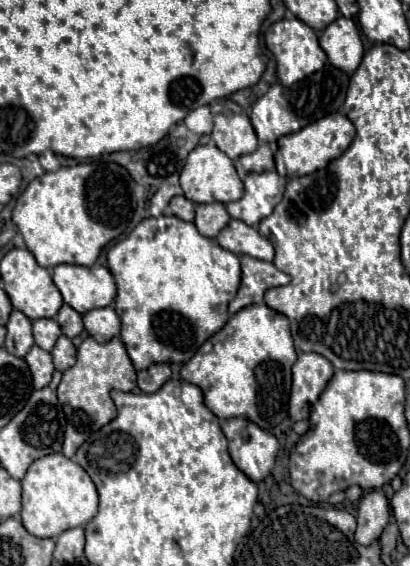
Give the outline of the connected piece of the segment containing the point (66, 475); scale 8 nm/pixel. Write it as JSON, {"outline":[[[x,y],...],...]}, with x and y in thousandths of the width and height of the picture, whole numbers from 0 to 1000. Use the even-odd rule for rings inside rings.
{"outline":[[[132,800],[98,807],[68,825],[54,846],[54,924],[83,949],[141,949],[161,935],[205,931],[239,906],[239,867],[229,850],[215,843],[190,818]]]}

